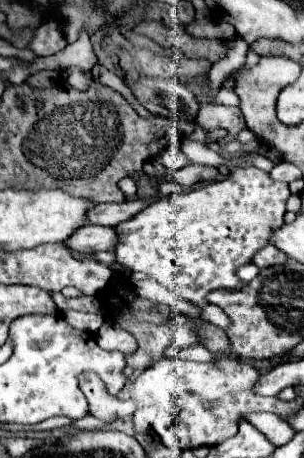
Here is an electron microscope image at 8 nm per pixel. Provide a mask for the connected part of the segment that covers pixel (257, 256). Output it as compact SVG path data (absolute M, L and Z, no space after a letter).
M268 243L266 247L262 247L258 253L254 253L252 257L252 263L258 265L258 267L270 267L270 265L276 265L276 263L284 263L288 257L280 253L278 247L274 247L272 243Z

